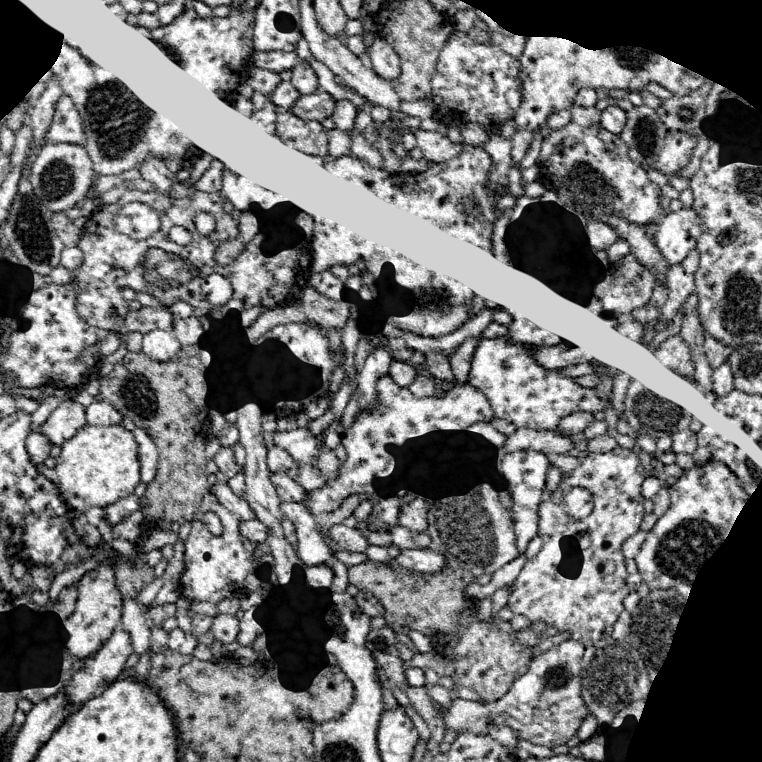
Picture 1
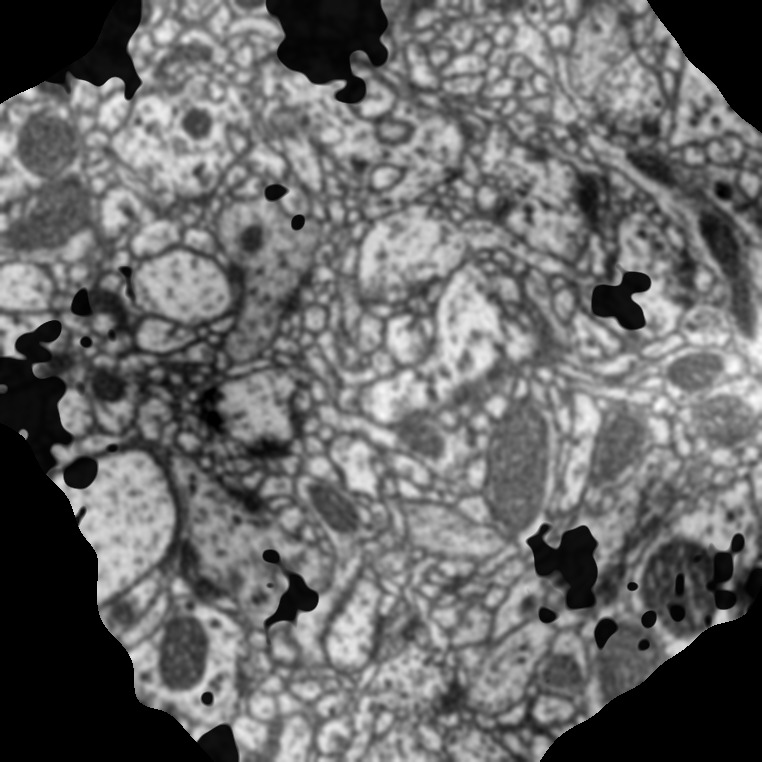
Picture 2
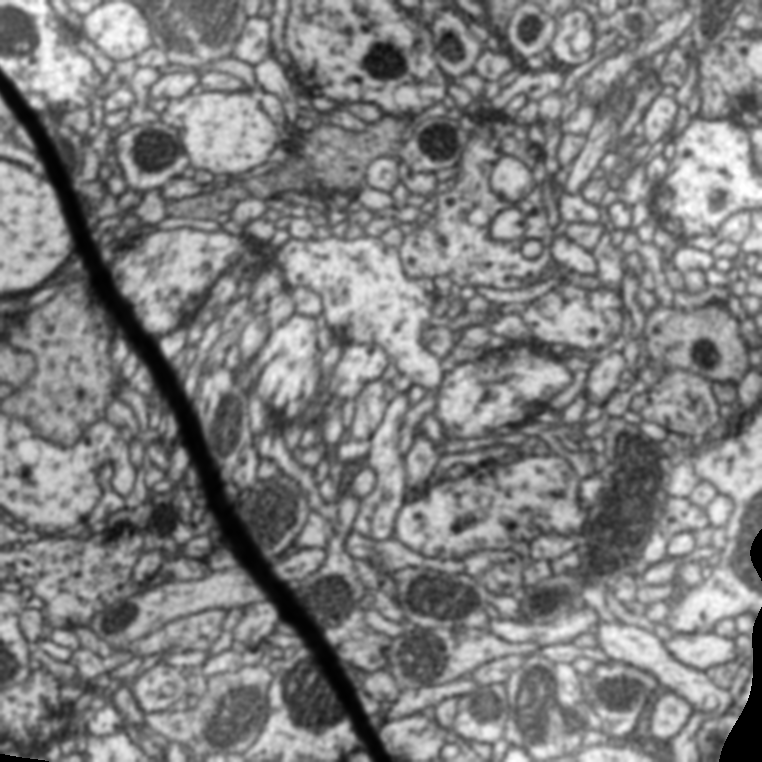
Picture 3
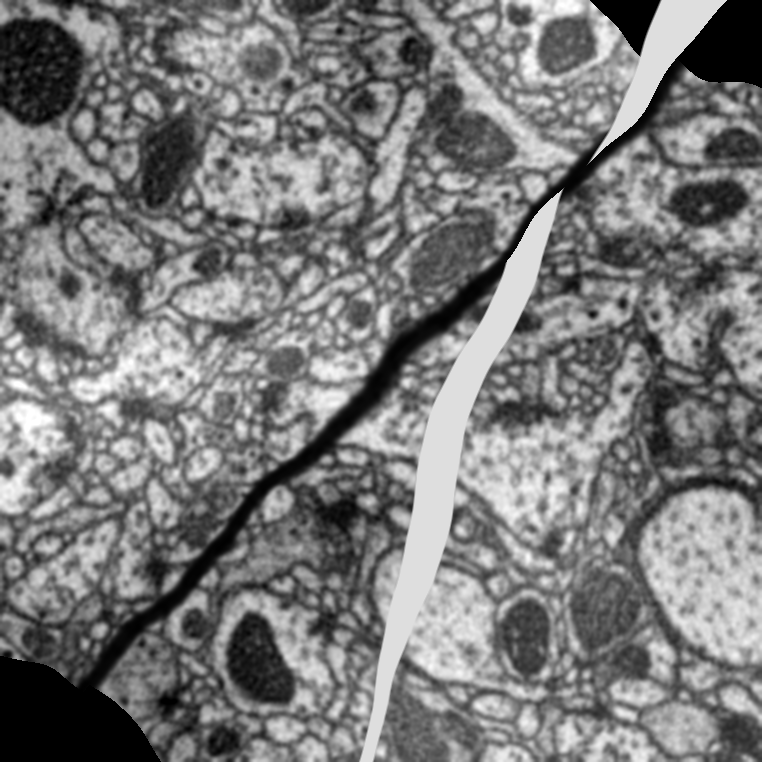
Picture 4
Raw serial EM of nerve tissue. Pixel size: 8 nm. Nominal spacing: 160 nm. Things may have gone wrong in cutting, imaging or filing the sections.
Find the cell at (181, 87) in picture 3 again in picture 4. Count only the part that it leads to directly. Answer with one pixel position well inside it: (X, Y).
(499, 706)

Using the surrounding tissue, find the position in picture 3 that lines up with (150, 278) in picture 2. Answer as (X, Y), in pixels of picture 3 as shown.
(206, 109)

